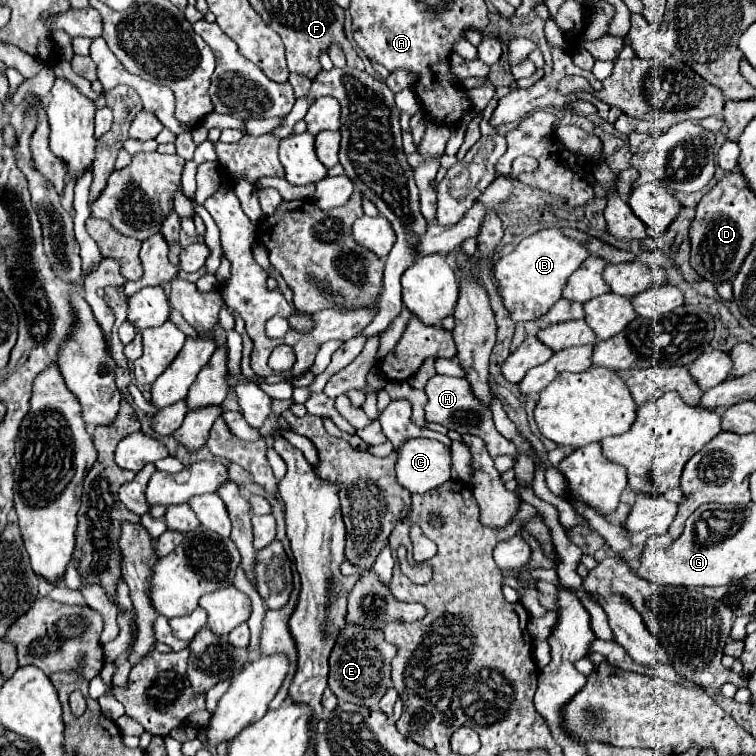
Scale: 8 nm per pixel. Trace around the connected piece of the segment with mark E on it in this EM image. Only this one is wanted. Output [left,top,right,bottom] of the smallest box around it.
[329,625,397,709]

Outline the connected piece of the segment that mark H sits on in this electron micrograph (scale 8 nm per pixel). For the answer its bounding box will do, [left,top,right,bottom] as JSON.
[425,375,519,457]

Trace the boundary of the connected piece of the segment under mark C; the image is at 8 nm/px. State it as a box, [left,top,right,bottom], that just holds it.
[395,437,451,493]

